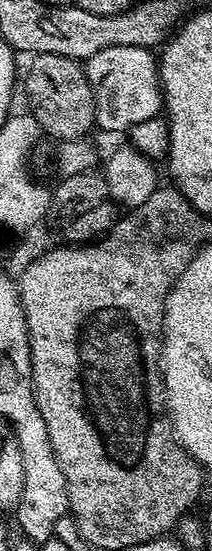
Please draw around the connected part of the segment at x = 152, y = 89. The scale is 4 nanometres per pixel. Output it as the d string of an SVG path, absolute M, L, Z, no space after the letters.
M107 47L84 63L95 99L94 124L106 133L125 134L136 123L159 116L164 109L162 83L158 79L159 58L144 47Z

